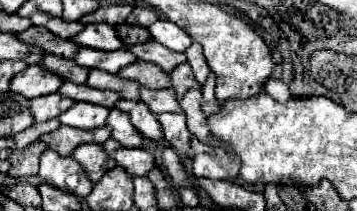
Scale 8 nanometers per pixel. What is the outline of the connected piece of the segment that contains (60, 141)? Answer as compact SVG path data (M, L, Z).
M61 125L57 131L43 135L41 141L45 141L49 149L57 151L61 157L69 157L75 151L75 147L79 147L81 143L105 143L109 137L111 133L107 125L91 129L91 131L81 131L75 127Z

